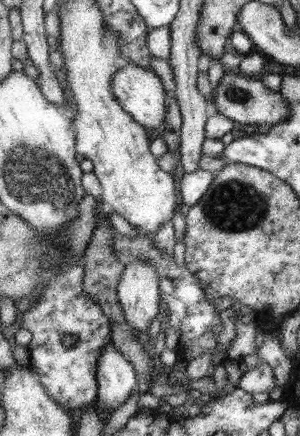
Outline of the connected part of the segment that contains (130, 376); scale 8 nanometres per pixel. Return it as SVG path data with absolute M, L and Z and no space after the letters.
M109 344L97 359L96 376L99 379L97 400L101 414L110 415L138 388L138 376L132 362Z

